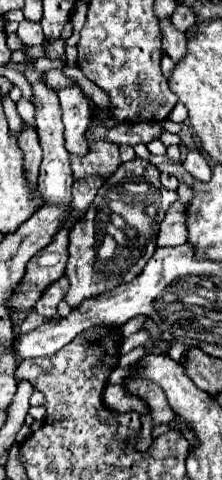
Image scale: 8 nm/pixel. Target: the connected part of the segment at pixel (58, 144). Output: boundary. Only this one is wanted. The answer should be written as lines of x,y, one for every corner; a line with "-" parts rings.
26,71
26,79
34,87
34,105
36,105
36,129
40,137
40,145
44,149
44,159
40,163
40,175
38,175
38,191
42,193
42,199
46,205
68,205
72,201
72,171
70,171
70,153
64,147
64,125
62,125
62,111
58,103
58,95
50,89
46,89
40,79
42,73

